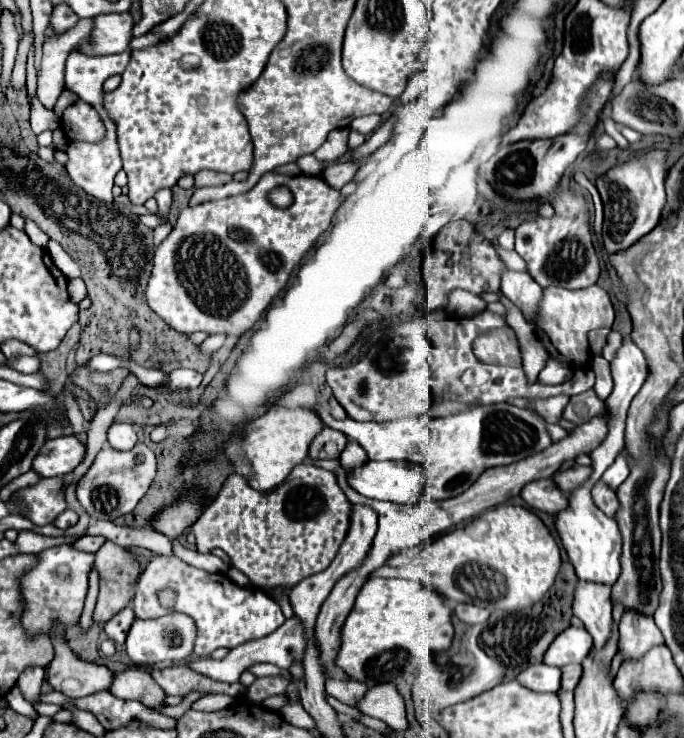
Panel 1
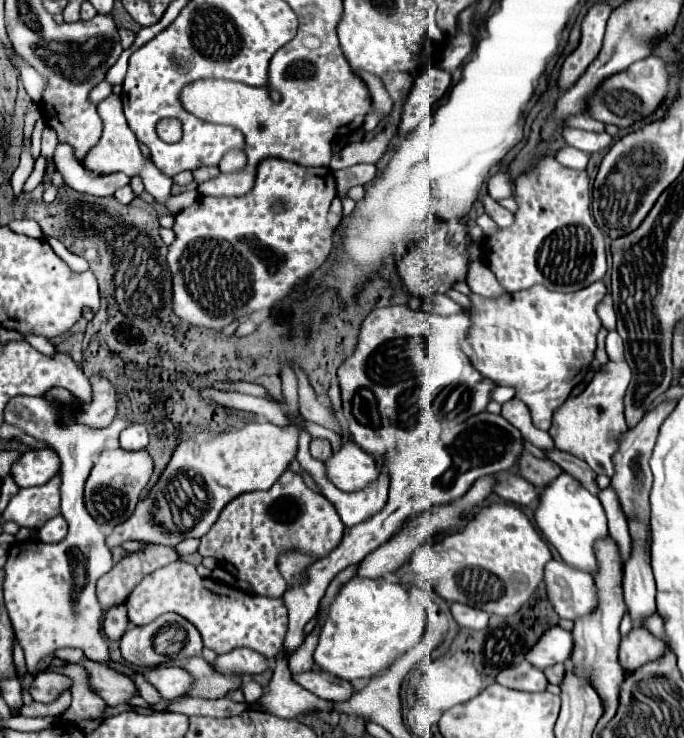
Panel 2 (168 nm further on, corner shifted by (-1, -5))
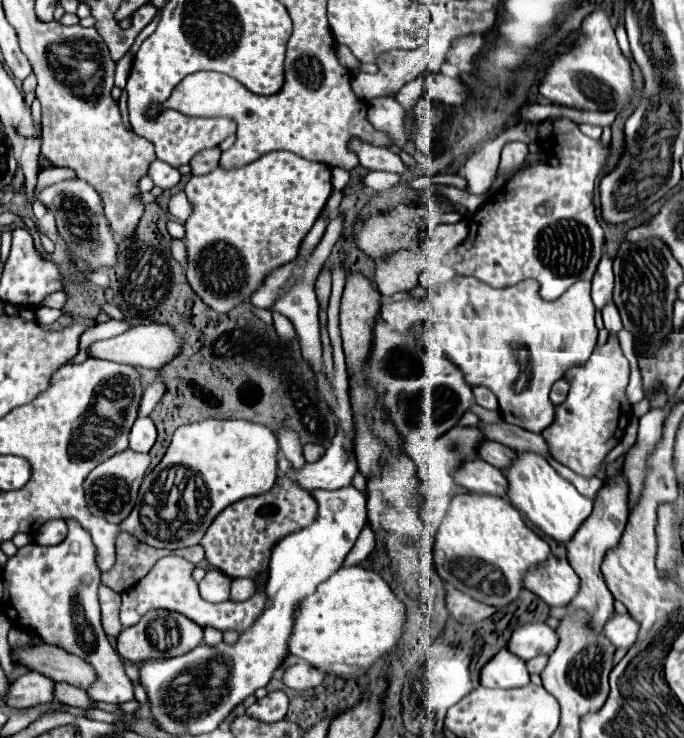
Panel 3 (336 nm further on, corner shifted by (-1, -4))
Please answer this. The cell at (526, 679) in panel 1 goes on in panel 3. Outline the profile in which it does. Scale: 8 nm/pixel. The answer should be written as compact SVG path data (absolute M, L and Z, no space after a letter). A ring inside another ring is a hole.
M501 650L481 668L479 682L485 688L519 688L529 684L529 672L521 658Z

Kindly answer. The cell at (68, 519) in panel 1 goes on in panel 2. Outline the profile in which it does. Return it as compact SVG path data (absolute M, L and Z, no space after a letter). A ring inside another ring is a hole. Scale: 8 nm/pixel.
M59 515L59 517L53 517L51 521L47 521L41 529L39 529L39 539L43 543L57 543L61 539L65 539L69 527L67 527L67 521Z

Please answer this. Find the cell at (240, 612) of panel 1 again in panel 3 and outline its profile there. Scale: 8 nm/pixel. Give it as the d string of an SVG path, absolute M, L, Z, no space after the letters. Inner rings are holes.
M179 556L161 558L145 578L141 578L133 588L129 588L129 592L123 592L123 604L121 604L121 612L119 612L121 624L125 628L133 626L133 624L139 622L139 618L145 612L149 612L153 608L163 608L163 610L173 610L173 612L185 614L187 618L197 622L201 628L213 626L221 632L225 632L225 630L243 632L245 628L249 628L249 624L253 624L261 616L261 610L265 606L265 594L263 592L251 596L245 602L227 600L227 602L221 602L221 604L211 604L211 602L207 602L199 596L197 582L191 576L193 568L195 568L193 564L189 564L187 560L183 560Z

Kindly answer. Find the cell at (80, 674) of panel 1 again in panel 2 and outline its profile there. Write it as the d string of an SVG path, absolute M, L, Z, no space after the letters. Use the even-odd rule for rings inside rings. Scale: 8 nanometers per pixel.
M41 671L35 675L35 681L31 685L31 695L39 703L53 703L63 691L69 691L71 687L73 687L73 681L67 675Z

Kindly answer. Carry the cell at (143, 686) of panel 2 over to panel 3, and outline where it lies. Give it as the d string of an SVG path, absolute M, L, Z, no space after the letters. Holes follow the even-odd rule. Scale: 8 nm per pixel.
M69 520L67 526L69 526L69 536L61 544L57 544L57 546L27 544L27 546L19 548L13 558L7 560L7 564L3 568L3 578L1 578L3 580L3 602L1 602L1 608L3 608L5 616L13 624L35 632L43 642L55 644L55 646L59 646L59 648L83 658L85 662L89 662L95 668L97 680L87 690L87 696L93 702L111 702L111 704L129 702L129 700L133 700L131 680L127 678L127 674L123 670L121 656L109 644L109 640L107 640L107 636L105 636L105 632L101 628L101 610L99 610L99 598L97 598L101 572L97 572L99 568L95 564L93 540L91 540L89 532L85 532L75 520Z

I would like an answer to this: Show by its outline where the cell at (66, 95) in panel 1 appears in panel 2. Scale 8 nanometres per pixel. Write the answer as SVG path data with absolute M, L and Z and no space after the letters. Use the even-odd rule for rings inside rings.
M102 81L91 90L89 100L94 103L99 103L99 101L102 101L110 94L112 94L112 86L106 81Z

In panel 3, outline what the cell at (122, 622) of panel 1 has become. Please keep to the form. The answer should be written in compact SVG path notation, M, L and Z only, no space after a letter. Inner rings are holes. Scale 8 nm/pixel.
M101 583L98 596L101 607L101 621L105 634L107 636L119 636L119 632L123 630L119 619L121 594Z

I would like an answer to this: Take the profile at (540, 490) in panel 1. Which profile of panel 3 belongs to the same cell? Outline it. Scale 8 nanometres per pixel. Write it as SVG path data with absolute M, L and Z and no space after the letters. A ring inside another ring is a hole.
M467 460L463 468L457 468L457 476L453 478L453 482L457 486L467 488L469 492L479 492L479 494L505 496L507 490L507 480L503 472L483 460Z

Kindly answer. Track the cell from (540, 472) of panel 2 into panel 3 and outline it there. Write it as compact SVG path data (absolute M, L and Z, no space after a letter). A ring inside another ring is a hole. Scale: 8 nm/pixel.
M485 440L485 444L481 444L481 452L477 452L477 458L493 464L495 468L505 470L513 460L513 450L503 446L503 444L499 444L499 442Z

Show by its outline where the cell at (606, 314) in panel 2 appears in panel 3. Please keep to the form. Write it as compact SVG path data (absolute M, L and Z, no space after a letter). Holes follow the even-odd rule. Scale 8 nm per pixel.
M603 250L601 262L597 266L597 272L593 276L593 304L595 308L603 308L611 300L613 292L613 270L611 270L611 258L607 256L607 250Z

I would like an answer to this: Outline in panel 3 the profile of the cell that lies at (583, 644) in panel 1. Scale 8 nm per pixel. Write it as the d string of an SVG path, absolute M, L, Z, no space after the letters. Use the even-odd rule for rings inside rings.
M529 622L515 628L507 642L507 650L521 660L529 660L537 654L549 654L555 646L557 634L545 622Z

